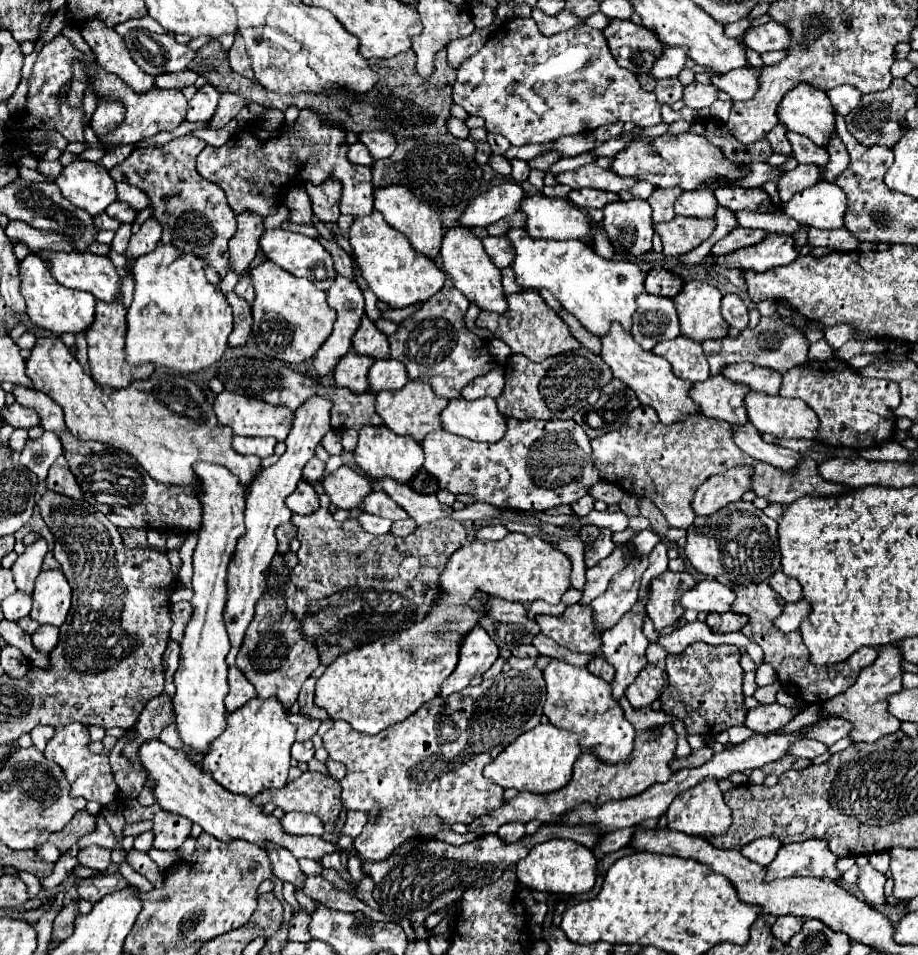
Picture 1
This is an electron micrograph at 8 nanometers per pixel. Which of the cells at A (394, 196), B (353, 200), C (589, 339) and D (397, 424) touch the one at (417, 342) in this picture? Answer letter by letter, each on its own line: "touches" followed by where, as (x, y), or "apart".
A: apart
B: apart
C: apart
D: touches (431, 387)

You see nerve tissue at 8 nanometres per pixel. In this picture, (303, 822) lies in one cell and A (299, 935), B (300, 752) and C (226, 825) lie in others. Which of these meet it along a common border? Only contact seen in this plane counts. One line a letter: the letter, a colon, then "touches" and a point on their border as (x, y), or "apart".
A: apart
B: apart
C: touches (294, 834)

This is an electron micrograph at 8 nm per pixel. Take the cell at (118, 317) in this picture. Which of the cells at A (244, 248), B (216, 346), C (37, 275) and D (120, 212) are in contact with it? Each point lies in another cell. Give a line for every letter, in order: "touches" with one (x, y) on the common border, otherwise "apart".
A: apart
B: touches (124, 348)
C: touches (93, 317)
D: apart

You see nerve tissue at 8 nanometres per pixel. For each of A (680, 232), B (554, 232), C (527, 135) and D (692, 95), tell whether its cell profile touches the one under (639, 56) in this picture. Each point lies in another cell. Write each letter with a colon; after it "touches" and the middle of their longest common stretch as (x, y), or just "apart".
A: apart
B: apart
C: touches (614, 57)
D: apart

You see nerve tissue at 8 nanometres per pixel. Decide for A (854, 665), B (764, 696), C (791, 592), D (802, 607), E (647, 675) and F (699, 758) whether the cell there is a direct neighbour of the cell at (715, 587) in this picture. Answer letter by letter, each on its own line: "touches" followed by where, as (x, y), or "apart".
A: touches (734, 598)
B: apart
C: apart
D: apart
E: apart
F: apart

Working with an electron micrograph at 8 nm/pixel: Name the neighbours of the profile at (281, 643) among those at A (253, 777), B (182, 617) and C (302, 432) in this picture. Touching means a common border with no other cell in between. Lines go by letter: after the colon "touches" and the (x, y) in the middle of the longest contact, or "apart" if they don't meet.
A: touches (274, 697)
B: apart
C: touches (247, 627)

